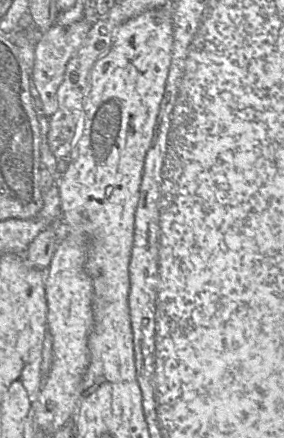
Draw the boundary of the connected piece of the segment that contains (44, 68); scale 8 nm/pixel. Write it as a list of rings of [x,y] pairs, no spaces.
[[[84,18],[68,26],[56,23],[38,36],[34,47],[32,79],[43,105],[43,113],[47,118],[51,118],[57,110],[57,90],[64,79],[67,63],[83,45],[91,27],[92,24]]]

